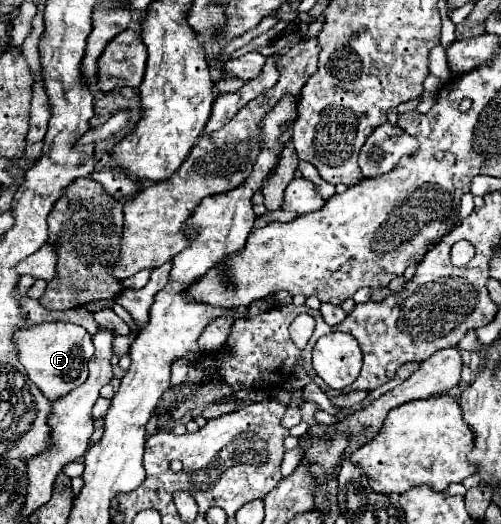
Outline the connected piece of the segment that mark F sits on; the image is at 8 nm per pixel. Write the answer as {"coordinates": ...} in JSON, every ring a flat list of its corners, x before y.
{"coordinates":[[42,323,20,331,16,335,16,343,18,359,26,367,28,379,42,391,42,395,46,395,46,399,60,399,86,381,88,361,94,355,94,345,92,335,84,327,72,323]]}

